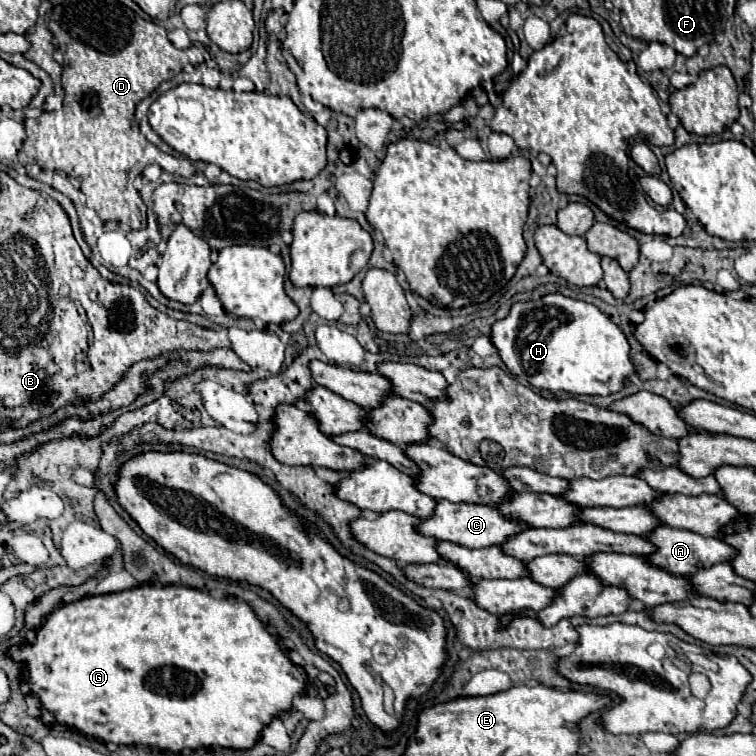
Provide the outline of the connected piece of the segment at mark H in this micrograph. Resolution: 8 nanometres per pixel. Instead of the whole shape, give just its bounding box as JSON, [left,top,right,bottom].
[491,293,637,395]

